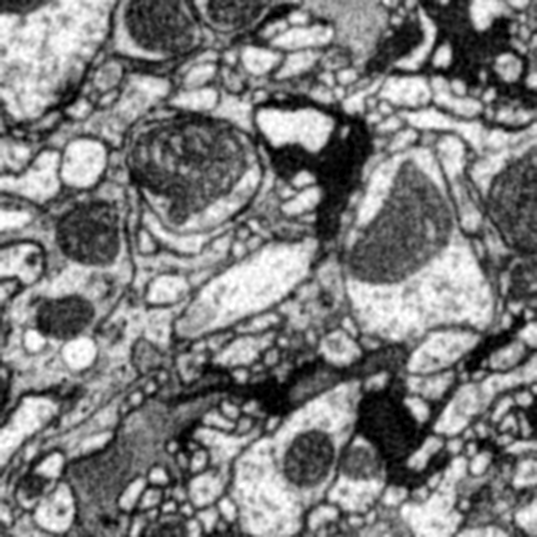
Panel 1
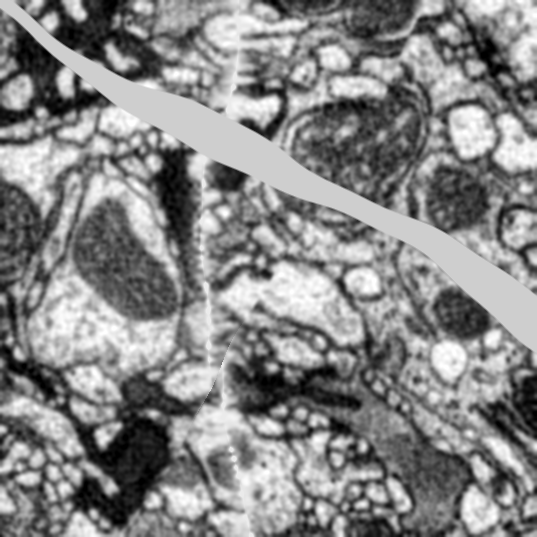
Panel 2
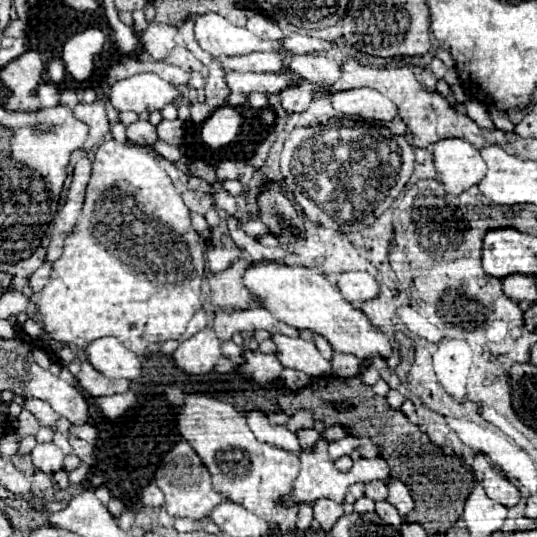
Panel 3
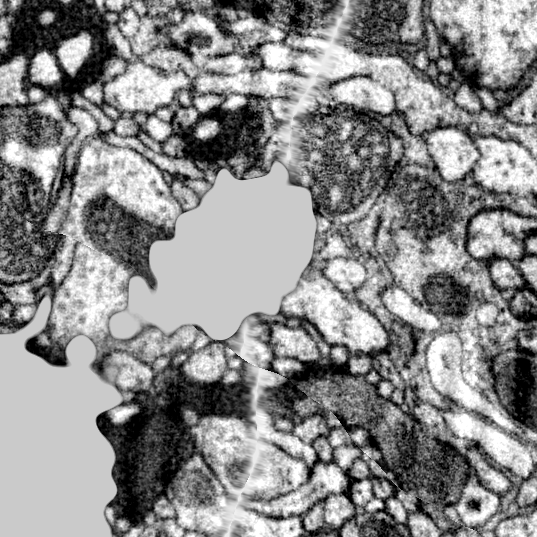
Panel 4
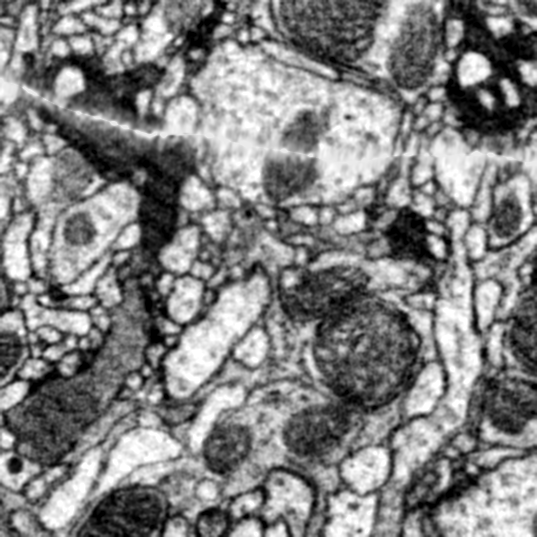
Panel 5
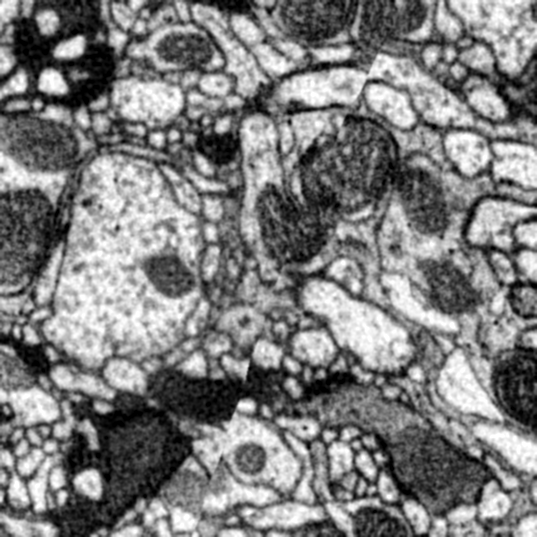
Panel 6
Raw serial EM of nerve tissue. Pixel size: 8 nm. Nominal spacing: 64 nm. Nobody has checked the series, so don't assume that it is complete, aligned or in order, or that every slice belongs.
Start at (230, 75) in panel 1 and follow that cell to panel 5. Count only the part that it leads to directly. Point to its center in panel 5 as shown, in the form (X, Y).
(426, 300)

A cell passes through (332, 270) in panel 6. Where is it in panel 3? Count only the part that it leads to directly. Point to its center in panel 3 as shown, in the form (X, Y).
(356, 287)

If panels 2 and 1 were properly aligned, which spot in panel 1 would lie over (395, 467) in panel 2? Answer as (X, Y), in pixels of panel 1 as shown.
(137, 468)

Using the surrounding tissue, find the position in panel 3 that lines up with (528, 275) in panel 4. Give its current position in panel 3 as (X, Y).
(536, 287)

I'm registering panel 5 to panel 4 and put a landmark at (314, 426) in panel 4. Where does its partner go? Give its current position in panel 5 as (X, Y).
(116, 293)

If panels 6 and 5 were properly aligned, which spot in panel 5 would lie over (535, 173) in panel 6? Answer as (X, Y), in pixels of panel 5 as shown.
(341, 536)

